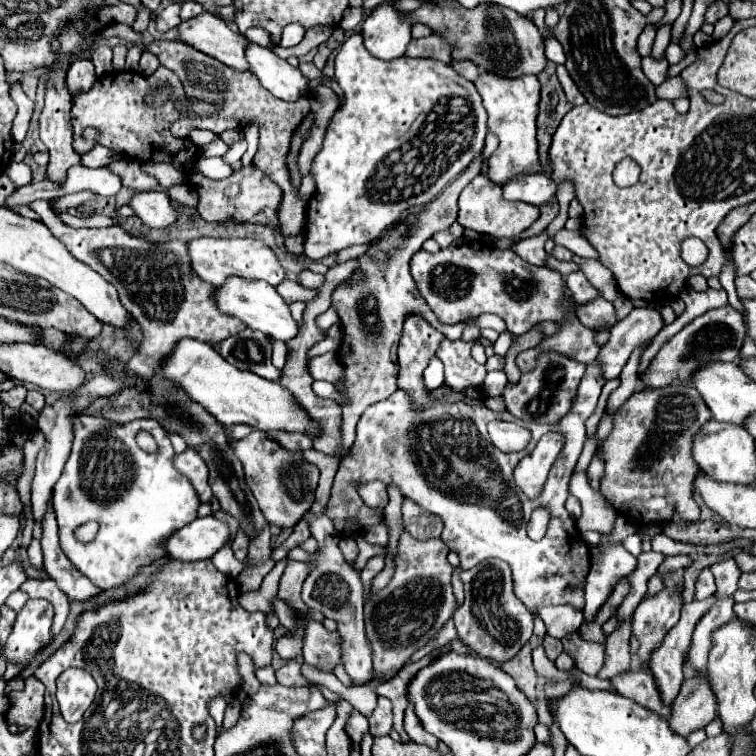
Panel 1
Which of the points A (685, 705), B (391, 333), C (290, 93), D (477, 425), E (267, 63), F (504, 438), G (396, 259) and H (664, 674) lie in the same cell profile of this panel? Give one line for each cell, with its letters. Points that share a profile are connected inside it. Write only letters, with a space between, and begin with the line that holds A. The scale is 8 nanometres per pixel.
A
B G
C E
D
F
H

